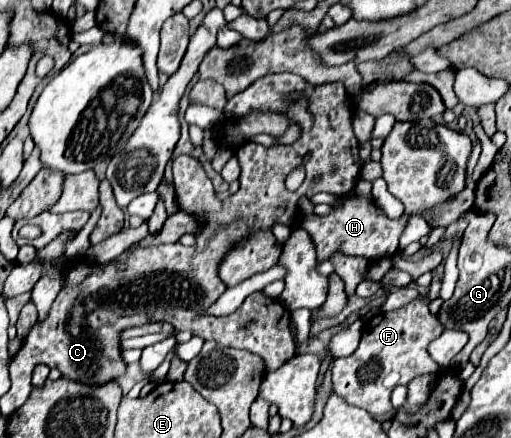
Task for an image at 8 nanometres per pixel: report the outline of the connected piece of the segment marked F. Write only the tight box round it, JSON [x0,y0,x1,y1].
[332,273,444,415]

